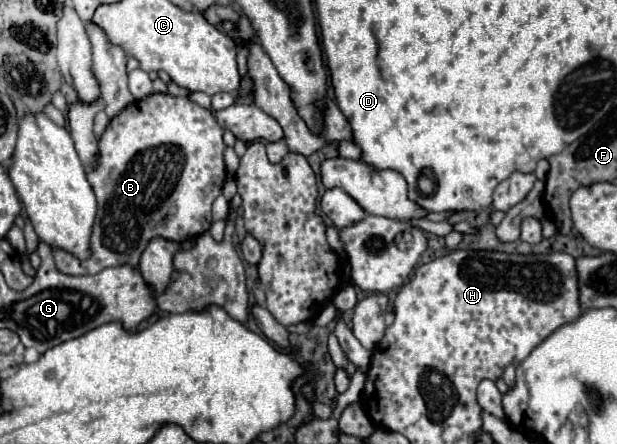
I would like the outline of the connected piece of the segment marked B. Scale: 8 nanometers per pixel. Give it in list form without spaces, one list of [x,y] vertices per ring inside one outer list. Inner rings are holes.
[[[153,93],[147,99],[127,105],[117,117],[111,119],[107,131],[99,137],[99,163],[93,171],[87,171],[87,179],[99,203],[97,221],[91,235],[91,257],[87,261],[79,261],[63,249],[53,249],[57,269],[69,275],[93,275],[107,267],[137,267],[141,253],[153,237],[181,243],[209,231],[211,205],[221,195],[227,177],[223,153],[223,127],[217,123],[211,109],[197,105],[189,97]]]

